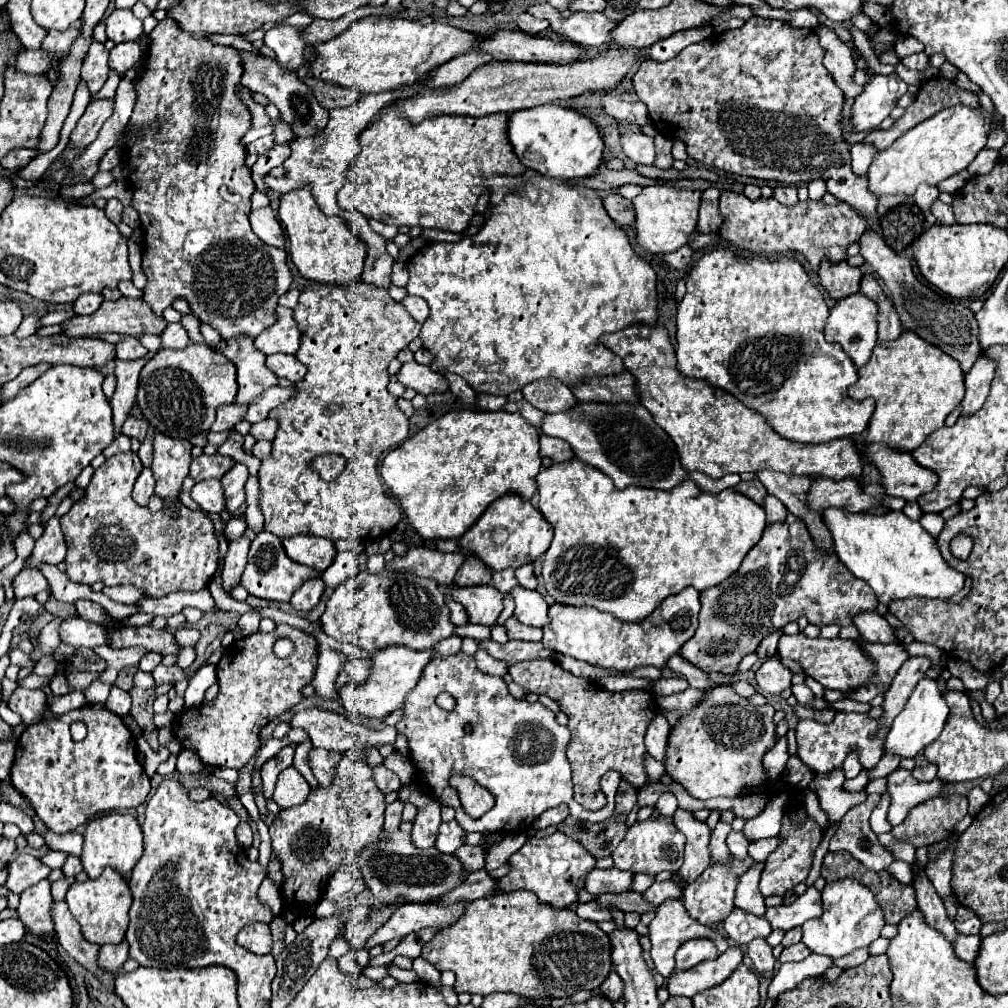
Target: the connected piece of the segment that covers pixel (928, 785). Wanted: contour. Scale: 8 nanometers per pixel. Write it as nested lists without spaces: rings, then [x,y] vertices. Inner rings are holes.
[[[897,768],[893,770],[889,776],[887,776],[887,792],[891,794],[891,806],[889,806],[889,822],[893,826],[901,824],[907,816],[907,812],[915,806],[915,804],[921,804],[923,800],[931,798],[931,796],[939,796],[941,794],[941,788],[943,788],[943,782],[939,782],[937,778],[933,782],[915,782],[915,778],[911,776],[911,770],[905,770],[905,768]]]

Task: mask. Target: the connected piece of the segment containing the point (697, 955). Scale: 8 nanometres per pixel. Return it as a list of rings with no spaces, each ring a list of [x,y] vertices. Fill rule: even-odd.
[[[693,938],[681,944],[681,948],[675,954],[677,960],[677,970],[691,970],[693,966],[697,966],[701,960],[707,958],[715,958],[717,956],[717,948],[713,946],[711,940],[707,938]]]

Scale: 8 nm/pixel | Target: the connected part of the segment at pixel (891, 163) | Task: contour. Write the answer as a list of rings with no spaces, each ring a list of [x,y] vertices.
[[[951,106],[941,110],[933,118],[917,124],[909,132],[905,132],[899,140],[895,140],[887,150],[879,152],[869,168],[869,190],[875,196],[913,196],[919,184],[939,184],[941,180],[961,172],[967,164],[977,156],[977,152],[987,142],[987,132],[993,128],[991,114],[981,110],[973,110],[967,106]]]

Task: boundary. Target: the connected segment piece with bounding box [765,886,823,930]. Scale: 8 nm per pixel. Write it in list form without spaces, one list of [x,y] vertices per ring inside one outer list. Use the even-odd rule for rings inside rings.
[[[811,886],[795,902],[767,908],[765,910],[765,918],[769,920],[769,924],[773,928],[791,930],[791,928],[801,926],[803,922],[807,922],[811,918],[819,918],[821,912],[823,912],[821,892],[817,892],[815,886]]]

